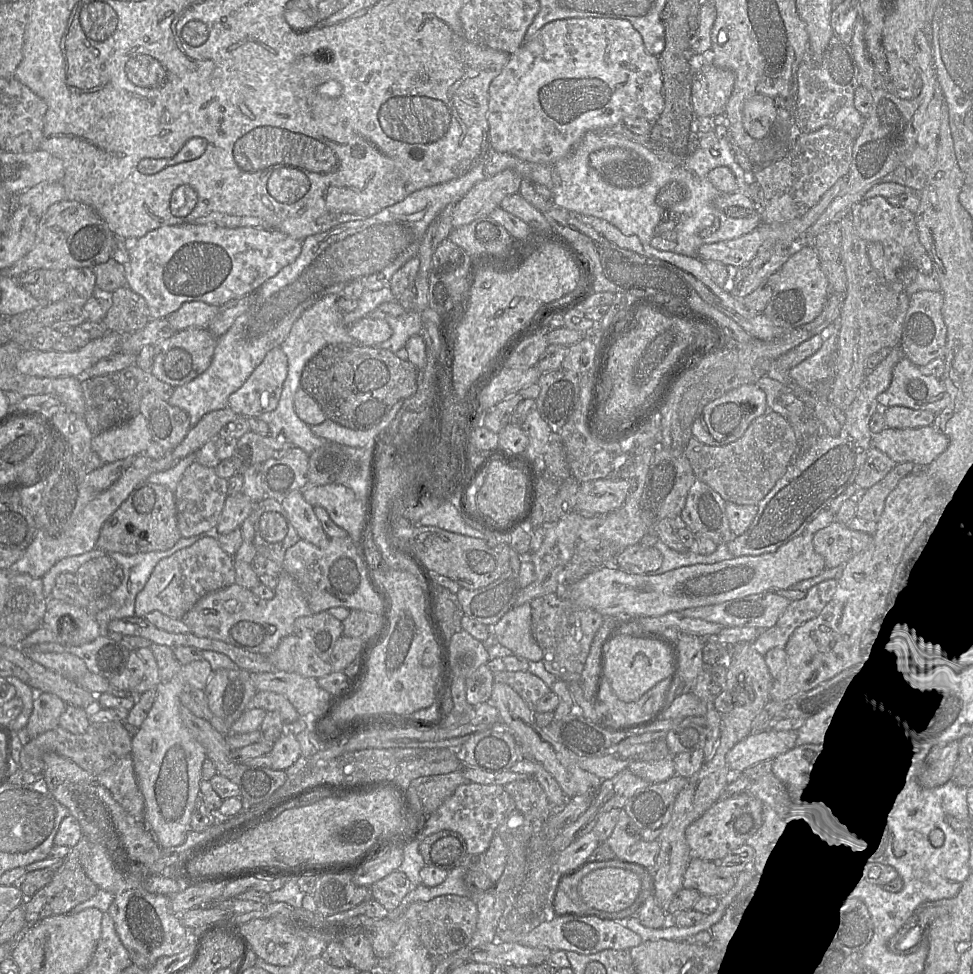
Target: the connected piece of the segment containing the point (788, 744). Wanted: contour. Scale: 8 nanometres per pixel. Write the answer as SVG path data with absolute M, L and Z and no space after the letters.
M772 728L760 733L750 733L727 754L726 761L732 774L741 774L748 767L777 756L797 746L798 732L776 731Z

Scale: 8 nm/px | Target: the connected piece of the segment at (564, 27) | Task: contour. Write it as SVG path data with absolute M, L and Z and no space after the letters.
M568 18L547 23L531 40L524 41L521 47L509 56L501 73L490 83L488 95L487 121L490 148L533 163L554 163L566 157L589 131L602 130L617 124L623 125L623 120L631 117L644 118L649 122L654 122L664 109L663 80L658 56L651 55L646 51L641 35L628 20L618 18Z

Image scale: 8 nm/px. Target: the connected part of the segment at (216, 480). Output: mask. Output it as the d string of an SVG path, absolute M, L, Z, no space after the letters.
M193 462L183 473L174 491L177 526L181 537L189 538L216 527L226 497L227 480L219 477L214 468Z

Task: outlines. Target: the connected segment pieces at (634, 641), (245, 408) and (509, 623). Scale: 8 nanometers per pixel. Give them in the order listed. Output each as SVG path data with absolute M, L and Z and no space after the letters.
M619 634L608 644L605 654L604 677L614 694L624 702L641 698L657 683L671 674L670 653L665 645L654 639Z
M280 347L270 350L245 383L228 398L228 407L238 416L257 417L276 409L288 361Z
M530 603L512 607L493 626L487 627L496 641L511 650L513 654L530 662L542 660L542 649L531 631Z

